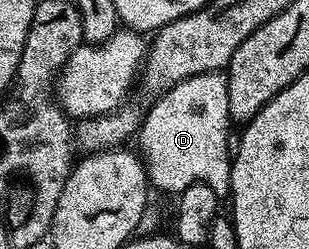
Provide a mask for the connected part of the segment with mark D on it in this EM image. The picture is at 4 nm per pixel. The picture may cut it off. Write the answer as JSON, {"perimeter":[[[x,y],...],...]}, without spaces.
{"perimeter":[[[221,71],[211,73],[199,73],[195,77],[187,77],[179,81],[170,91],[156,96],[152,100],[149,111],[144,112],[141,120],[139,140],[139,154],[145,164],[145,171],[149,174],[149,182],[154,188],[166,191],[172,197],[180,196],[191,185],[202,183],[211,189],[219,197],[229,195],[231,185],[231,139],[229,143],[229,98],[227,89],[229,80]]]}

